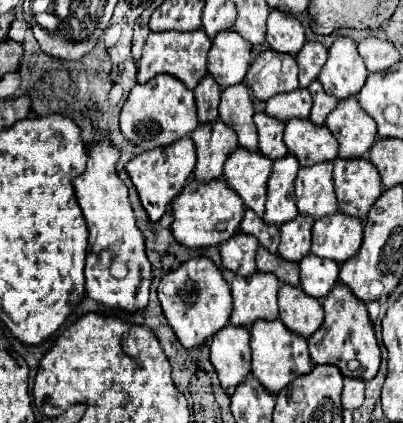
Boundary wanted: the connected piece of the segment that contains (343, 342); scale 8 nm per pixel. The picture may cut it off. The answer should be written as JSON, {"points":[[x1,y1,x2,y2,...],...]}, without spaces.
{"points":[[338,282,324,298,324,324,308,338,308,348,314,364,334,364,344,376,372,380,380,366,380,348,374,334,374,324,370,322,366,304,354,300,354,294]]}

